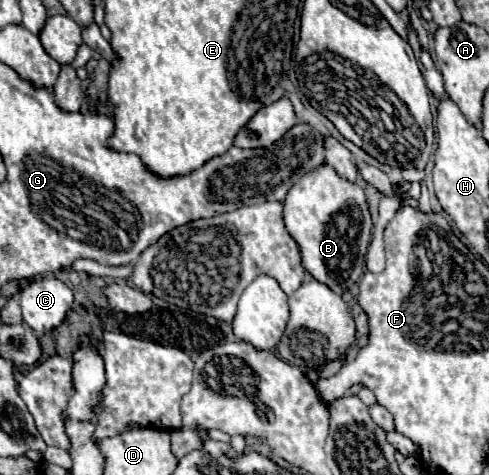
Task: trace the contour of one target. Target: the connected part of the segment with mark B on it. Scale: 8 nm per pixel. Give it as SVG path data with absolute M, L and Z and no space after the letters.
M330 164L318 166L290 188L284 200L284 224L300 246L304 268L336 294L352 288L364 274L364 258L372 230L366 194L358 184L340 176Z

